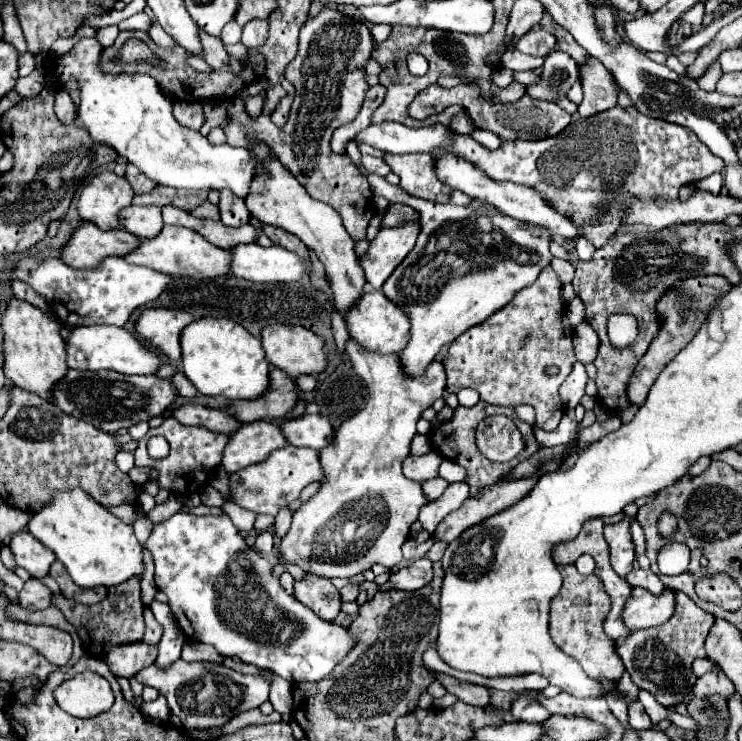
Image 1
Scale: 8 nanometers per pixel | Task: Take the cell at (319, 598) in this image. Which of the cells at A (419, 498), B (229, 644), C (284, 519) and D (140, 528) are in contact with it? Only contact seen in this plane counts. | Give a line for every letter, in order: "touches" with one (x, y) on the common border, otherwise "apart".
A: touches (319, 575)
B: touches (311, 610)
C: apart
D: apart

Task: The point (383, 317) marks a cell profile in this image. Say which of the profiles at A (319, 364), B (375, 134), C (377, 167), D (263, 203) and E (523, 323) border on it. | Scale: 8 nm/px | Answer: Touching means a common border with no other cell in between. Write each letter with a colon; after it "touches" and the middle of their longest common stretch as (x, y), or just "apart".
A: apart
B: apart
C: apart
D: touches (354, 303)
E: apart

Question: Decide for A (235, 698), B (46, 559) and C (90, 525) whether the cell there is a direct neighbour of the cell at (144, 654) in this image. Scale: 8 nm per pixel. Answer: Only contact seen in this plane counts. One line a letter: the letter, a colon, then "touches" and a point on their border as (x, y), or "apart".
A: touches (141, 669)
B: apart
C: apart

